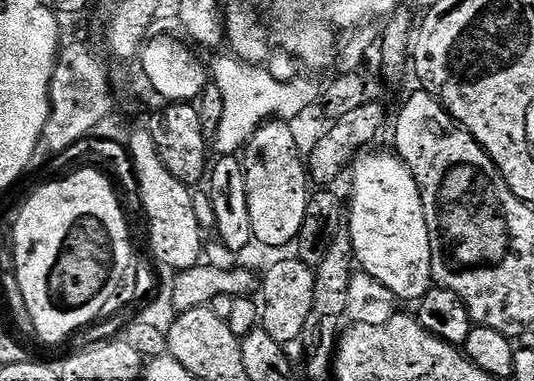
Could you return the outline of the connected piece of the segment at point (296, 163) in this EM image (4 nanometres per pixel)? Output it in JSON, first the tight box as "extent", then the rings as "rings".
{"extent":[241,121,309,246],"rings":[[[268,121],[255,130],[255,135],[247,143],[241,155],[245,185],[249,197],[249,221],[253,239],[264,245],[283,246],[298,240],[301,225],[305,221],[305,209],[309,198],[309,172],[304,156],[300,155],[293,141],[290,125],[287,121]]]}

